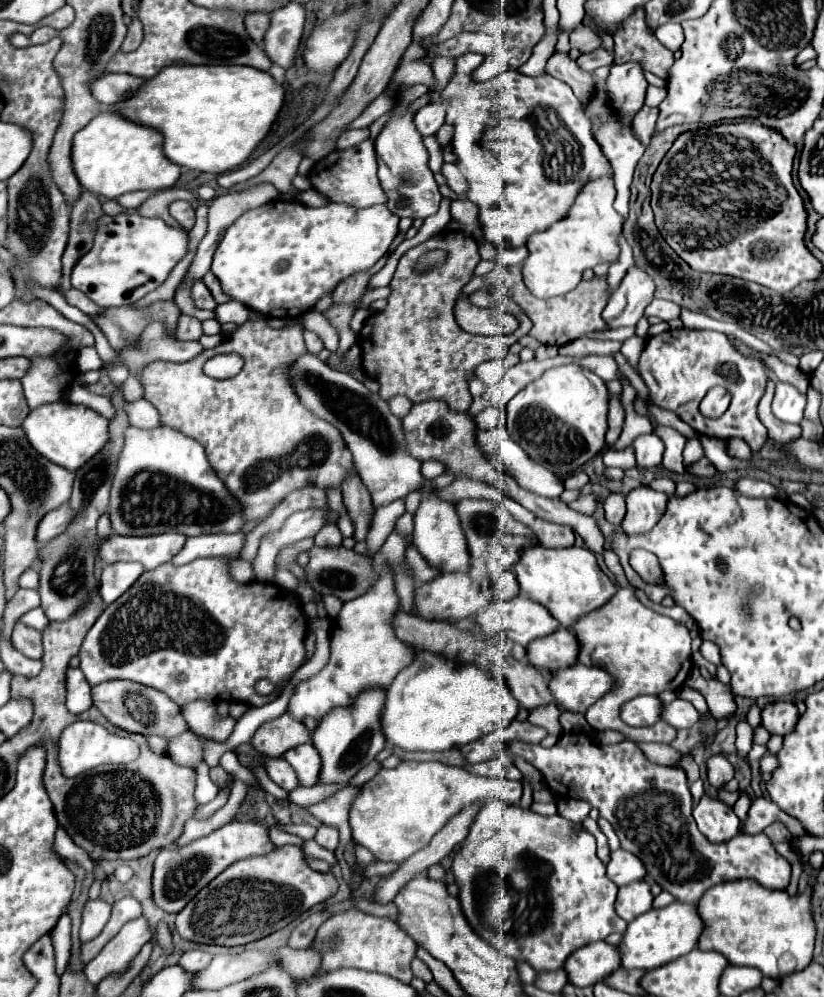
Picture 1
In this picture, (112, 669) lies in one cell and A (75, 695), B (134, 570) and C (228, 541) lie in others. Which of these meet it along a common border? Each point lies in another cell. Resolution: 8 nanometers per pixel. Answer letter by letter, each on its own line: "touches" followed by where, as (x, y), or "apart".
A: touches (84, 676)
B: touches (128, 589)
C: touches (197, 558)

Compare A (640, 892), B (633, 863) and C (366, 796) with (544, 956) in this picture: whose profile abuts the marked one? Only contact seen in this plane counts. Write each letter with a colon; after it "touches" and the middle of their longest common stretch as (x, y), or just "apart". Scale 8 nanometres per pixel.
A: touches (615, 908)
B: touches (610, 878)
C: touches (511, 802)

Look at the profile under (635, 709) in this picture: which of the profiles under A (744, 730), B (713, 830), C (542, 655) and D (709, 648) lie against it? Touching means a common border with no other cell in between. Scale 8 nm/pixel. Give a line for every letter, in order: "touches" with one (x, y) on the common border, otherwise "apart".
A: apart
B: apart
C: apart
D: apart

